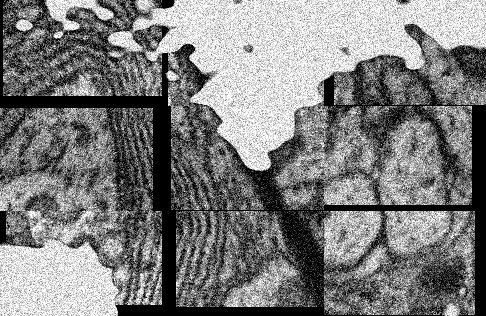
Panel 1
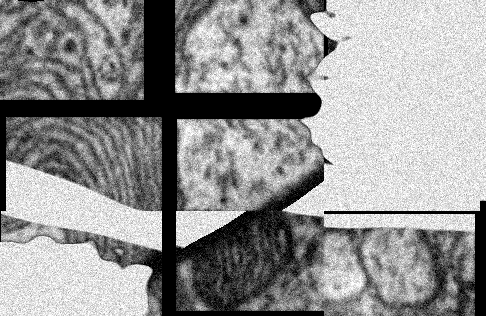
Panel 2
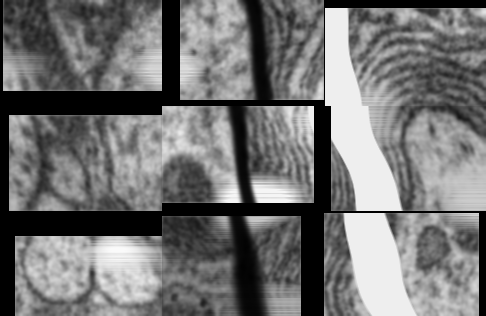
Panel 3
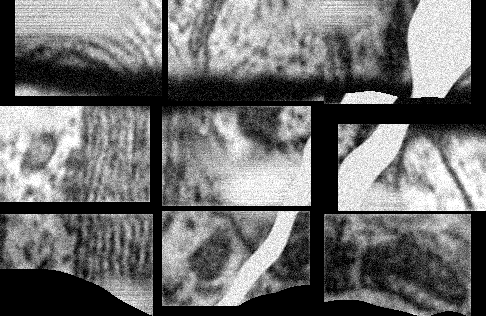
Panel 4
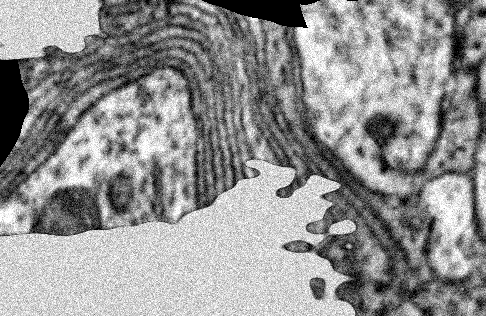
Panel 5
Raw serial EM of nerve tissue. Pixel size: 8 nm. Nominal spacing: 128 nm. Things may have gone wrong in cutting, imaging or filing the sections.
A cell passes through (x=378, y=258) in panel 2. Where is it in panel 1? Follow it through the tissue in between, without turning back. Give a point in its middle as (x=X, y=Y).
(x=418, y=217)

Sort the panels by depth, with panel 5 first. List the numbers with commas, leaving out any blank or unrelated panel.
5, 1, 4, 3, 2

